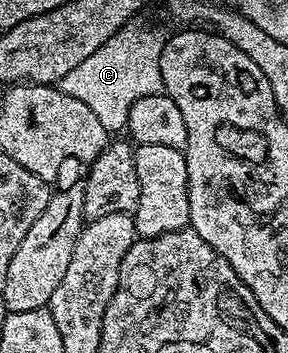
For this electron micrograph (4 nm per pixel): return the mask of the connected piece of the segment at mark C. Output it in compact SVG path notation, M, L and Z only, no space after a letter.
M136 26L125 27L115 33L111 41L99 45L87 61L75 65L59 84L63 93L71 93L71 97L83 101L110 133L121 133L128 128L131 105L135 105L137 99L162 94L165 89L161 72L162 36Z

